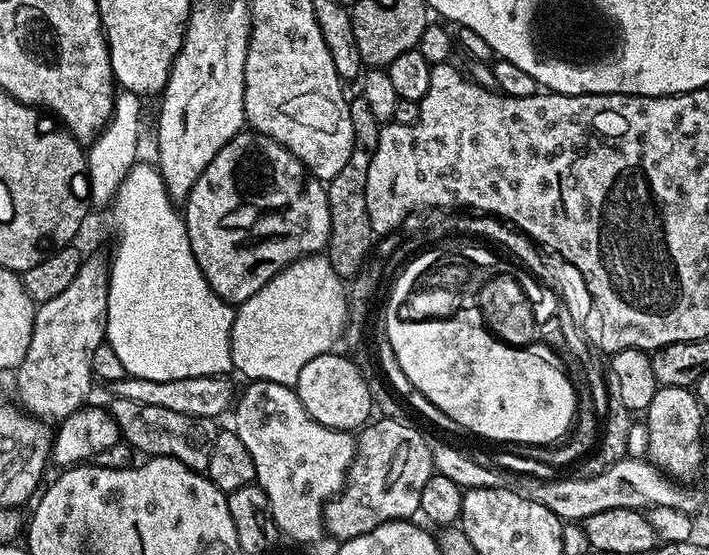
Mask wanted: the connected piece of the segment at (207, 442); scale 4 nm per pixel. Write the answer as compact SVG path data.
M130 398L113 399L110 411L118 426L123 443L132 445L145 457L169 456L195 472L207 473L210 466L210 450L218 431L217 421L211 416L191 416L178 410L166 410L162 406L146 406L142 402L130 402Z

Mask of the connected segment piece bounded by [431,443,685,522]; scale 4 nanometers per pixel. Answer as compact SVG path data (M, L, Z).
M452 444L431 445L432 466L439 475L450 478L462 489L470 488L506 488L518 493L522 498L530 498L546 510L550 510L561 522L582 522L602 510L613 510L614 507L626 507L644 510L652 505L681 508L685 507L684 492L678 488L673 479L664 475L647 459L632 460L625 458L614 462L602 474L590 476L568 476L565 480L531 480L520 472L512 472L507 476L488 464L479 464L472 456L459 452Z

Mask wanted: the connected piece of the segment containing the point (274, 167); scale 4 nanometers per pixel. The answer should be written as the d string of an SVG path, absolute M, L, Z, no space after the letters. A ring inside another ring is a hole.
M241 130L233 140L226 142L226 146L222 146L222 150L218 150L218 154L214 154L214 162L210 162L210 166L206 166L206 170L202 170L198 182L194 182L194 190L190 190L182 208L182 215L190 238L190 250L194 250L194 258L198 262L206 282L210 282L214 294L218 294L227 304L233 306L246 303L250 297L258 294L258 290L262 290L262 286L266 286L266 282L270 282L270 278L277 276L286 265L294 263L301 256L314 256L323 253L328 247L330 238L330 206L325 185L313 178L308 169L300 163L300 160L291 156L281 144L274 142L269 136L260 135L255 130Z

